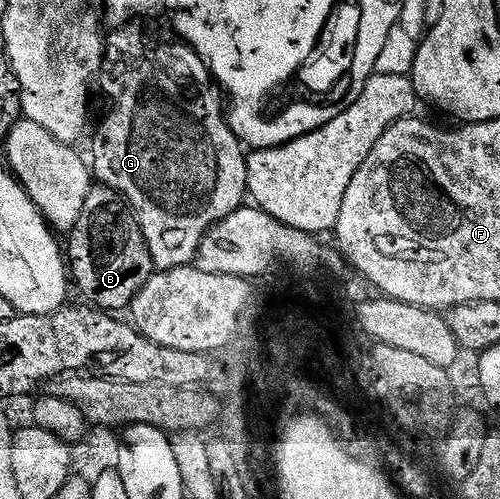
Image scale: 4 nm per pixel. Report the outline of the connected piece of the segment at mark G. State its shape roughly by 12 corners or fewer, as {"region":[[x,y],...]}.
{"region":[[108,34],[92,174],[155,267],[248,198],[247,151],[185,42]]}

